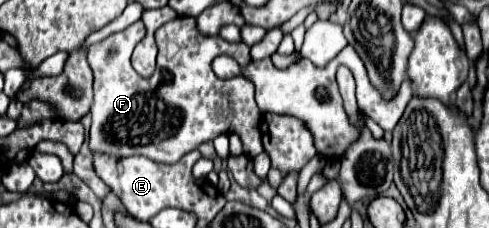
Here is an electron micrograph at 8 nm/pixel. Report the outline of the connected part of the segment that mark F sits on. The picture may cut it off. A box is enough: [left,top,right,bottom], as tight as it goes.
[87,17,263,163]

